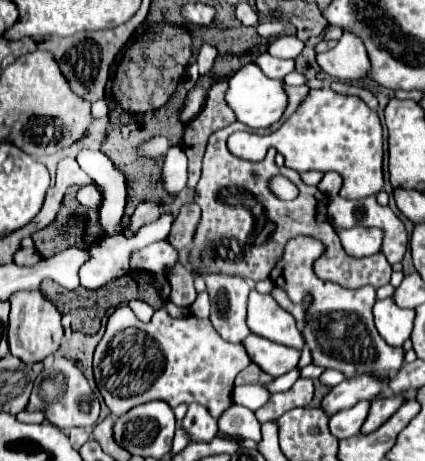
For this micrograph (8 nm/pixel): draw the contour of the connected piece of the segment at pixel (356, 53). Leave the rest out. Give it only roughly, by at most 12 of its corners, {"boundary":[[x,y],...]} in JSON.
{"boundary":[[344,31],[318,53],[324,73],[356,81],[370,73],[364,41]]}

